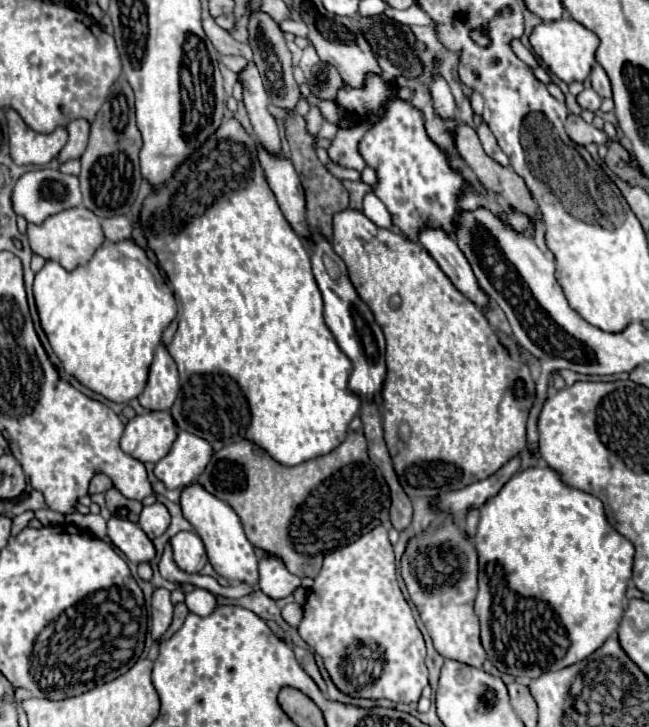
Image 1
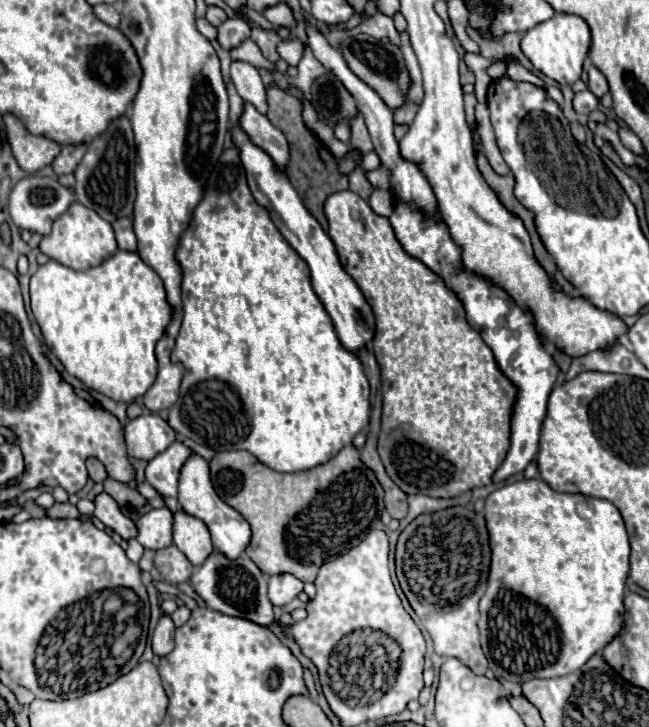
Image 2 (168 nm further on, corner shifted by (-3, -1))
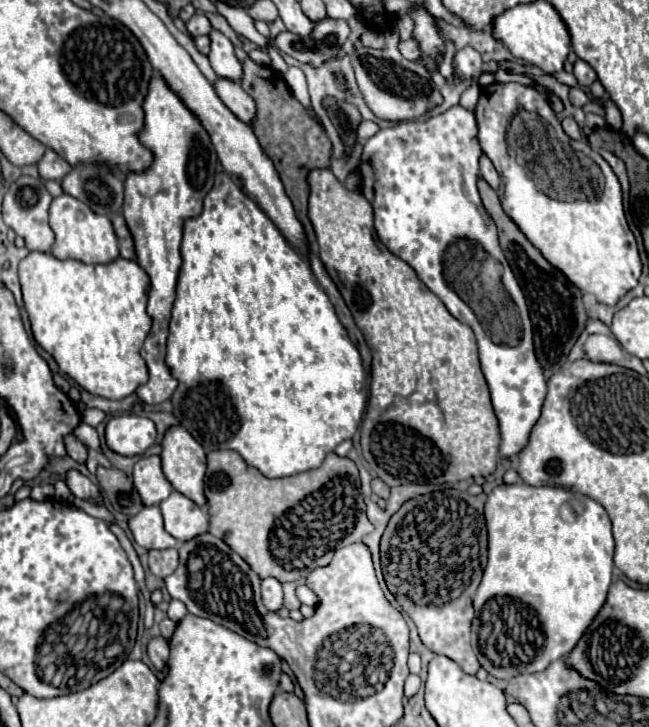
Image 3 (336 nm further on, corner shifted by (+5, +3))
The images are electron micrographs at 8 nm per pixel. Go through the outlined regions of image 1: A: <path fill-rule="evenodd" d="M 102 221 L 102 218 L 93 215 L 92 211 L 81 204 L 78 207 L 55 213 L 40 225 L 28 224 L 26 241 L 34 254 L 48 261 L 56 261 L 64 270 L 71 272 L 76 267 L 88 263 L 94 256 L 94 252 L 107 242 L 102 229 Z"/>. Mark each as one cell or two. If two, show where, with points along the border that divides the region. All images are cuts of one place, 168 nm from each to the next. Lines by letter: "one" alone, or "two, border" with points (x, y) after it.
A: one

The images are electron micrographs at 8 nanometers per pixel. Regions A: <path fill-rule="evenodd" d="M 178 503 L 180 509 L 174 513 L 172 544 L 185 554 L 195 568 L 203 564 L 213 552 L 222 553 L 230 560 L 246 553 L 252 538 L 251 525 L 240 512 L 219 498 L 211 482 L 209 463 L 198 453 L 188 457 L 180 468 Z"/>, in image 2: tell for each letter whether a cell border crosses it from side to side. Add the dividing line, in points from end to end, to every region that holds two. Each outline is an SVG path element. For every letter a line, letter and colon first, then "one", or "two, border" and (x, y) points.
A: two, border (180, 509), (194, 517), (198, 517), (204, 523), (209, 532), (214, 551)

